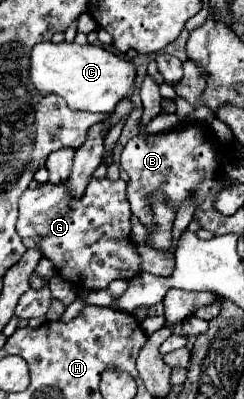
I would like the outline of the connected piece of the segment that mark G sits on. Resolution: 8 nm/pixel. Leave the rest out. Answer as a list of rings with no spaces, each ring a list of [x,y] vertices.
[[[91,177],[85,193],[81,197],[71,197],[69,181],[63,183],[43,183],[37,189],[27,189],[19,197],[19,219],[17,233],[23,239],[27,249],[37,247],[43,257],[53,261],[59,275],[79,289],[105,289],[113,279],[131,281],[141,273],[141,255],[137,253],[135,243],[131,241],[131,209],[127,201],[127,183],[117,179],[95,179]]]

